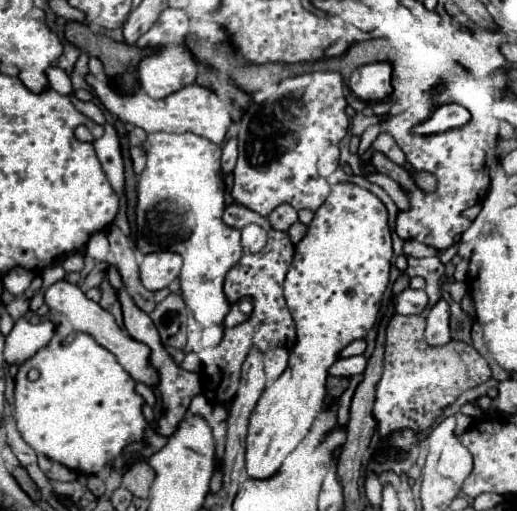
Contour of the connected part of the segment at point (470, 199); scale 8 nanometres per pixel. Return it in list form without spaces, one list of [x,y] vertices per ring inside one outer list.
[[[403,111],[403,113],[399,113],[399,115],[391,117],[391,119],[385,119],[385,121],[377,123],[377,125],[371,125],[361,135],[361,145],[359,145],[357,153],[363,155],[371,147],[371,143],[373,143],[373,139],[377,135],[389,133],[397,141],[397,145],[405,153],[407,161],[415,169],[425,169],[425,171],[435,173],[435,177],[439,181],[437,191],[423,193],[423,191],[417,189],[413,179],[409,179],[405,175],[405,169],[397,167],[395,163],[391,163],[389,159],[385,159],[379,153],[371,155],[371,165],[375,167],[375,171],[395,179],[401,185],[401,189],[405,191],[405,195],[409,197],[409,201],[411,201],[409,211],[399,211],[397,213],[395,233],[401,239],[415,239],[415,241],[421,241],[421,243],[431,245],[435,249],[447,249],[447,247],[451,247],[455,243],[455,235],[467,231],[469,225],[471,225],[471,221],[463,217],[463,211],[467,207],[477,205],[489,191],[491,179],[489,179],[488,169],[485,161],[483,161],[485,157],[482,154],[486,151],[489,141],[495,141],[497,127],[489,119],[473,117],[465,127],[449,129],[445,133],[435,133],[435,135],[417,135],[417,133],[413,133],[413,127],[417,123],[419,123],[419,113]]]

